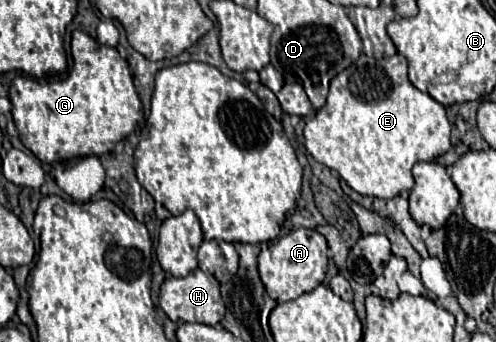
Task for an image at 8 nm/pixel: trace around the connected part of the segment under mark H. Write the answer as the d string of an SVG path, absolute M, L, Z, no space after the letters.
M199 268L183 278L167 278L161 284L159 306L173 322L201 322L215 326L225 314L225 304L219 296L219 282L213 276L207 276Z

